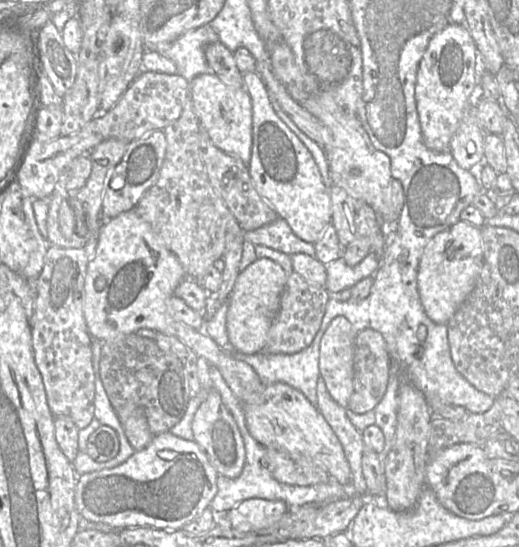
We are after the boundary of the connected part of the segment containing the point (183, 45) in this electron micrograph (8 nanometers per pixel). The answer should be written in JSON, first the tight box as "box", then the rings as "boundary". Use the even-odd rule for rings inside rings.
{"box":[156,25,218,82],"boundary":[[[205,25],[186,32],[170,43],[167,49],[156,51],[171,59],[178,68],[178,74],[190,82],[198,75],[212,72],[206,60],[205,48],[218,41],[218,34],[210,25]]]}

